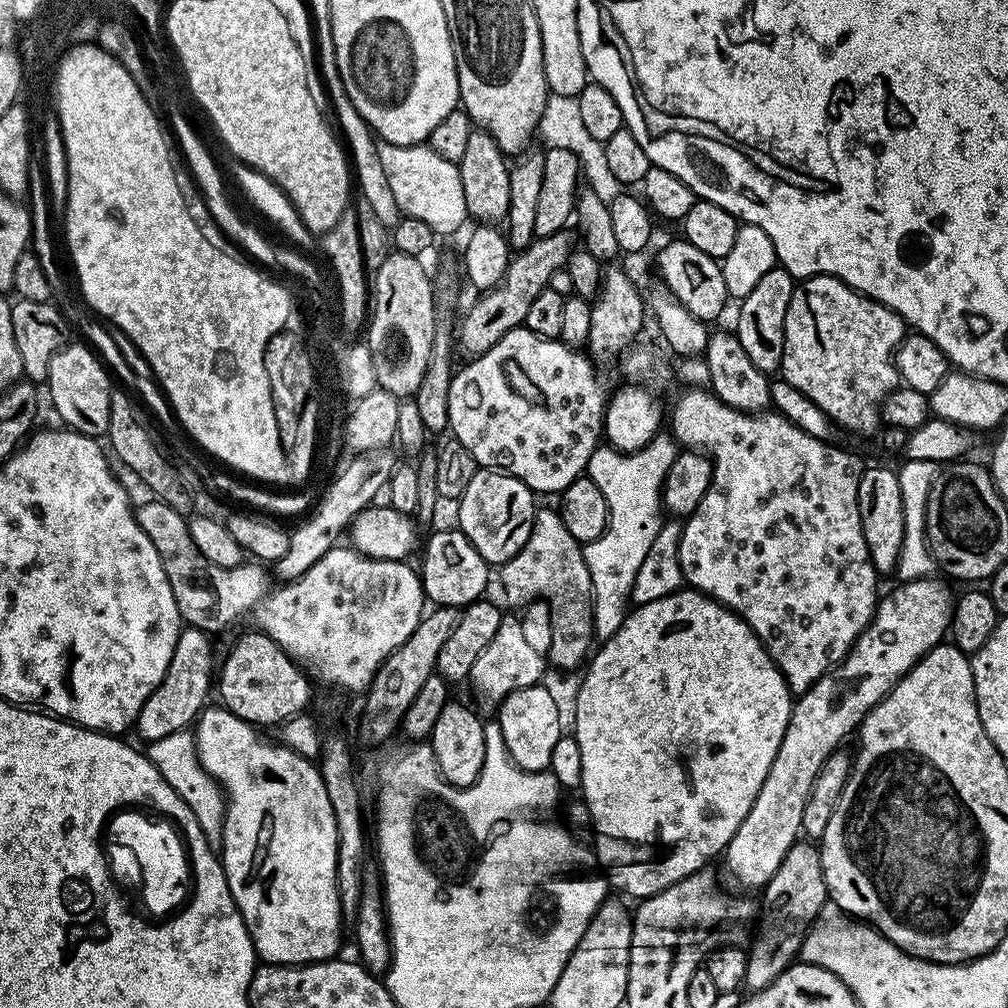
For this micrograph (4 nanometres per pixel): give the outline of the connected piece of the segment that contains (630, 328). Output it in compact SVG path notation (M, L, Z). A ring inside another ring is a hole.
M612 268L603 273L602 287L599 290L599 295L596 296L594 303L591 305L592 313L590 314L590 332L586 343L586 352L589 357L597 365L603 366L611 360L619 361L625 355L626 350L633 347L632 339L639 334L644 328L644 316L646 320L646 300L636 289L636 284L623 272L620 268Z

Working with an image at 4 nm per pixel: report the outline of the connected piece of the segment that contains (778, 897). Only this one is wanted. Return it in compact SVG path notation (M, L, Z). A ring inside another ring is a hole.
M797 839L796 843L790 846L790 850L786 850L782 866L774 870L774 878L770 878L770 882L764 885L762 895L764 908L762 904L762 915L759 917L760 933L757 934L752 948L747 949L748 961L743 987L748 988L749 993L761 992L792 965L799 957L802 942L819 916L822 906L829 903L819 847L807 839Z

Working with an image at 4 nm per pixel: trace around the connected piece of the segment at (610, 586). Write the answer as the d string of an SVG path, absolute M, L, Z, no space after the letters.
M658 434L637 452L597 446L590 458L586 475L606 494L608 503L608 529L594 542L583 545L592 575L592 626L597 641L609 640L630 611L632 587L662 525L664 479L677 451L671 435Z

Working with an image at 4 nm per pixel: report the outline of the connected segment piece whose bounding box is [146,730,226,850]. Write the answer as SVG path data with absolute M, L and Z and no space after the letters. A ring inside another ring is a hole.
M185 730L166 734L166 738L158 738L147 745L146 755L149 762L162 774L162 778L176 791L178 798L186 802L186 806L194 814L202 834L208 839L213 850L222 846L222 830L224 829L224 789L216 783L215 778L200 765L196 753L196 738L191 731Z

